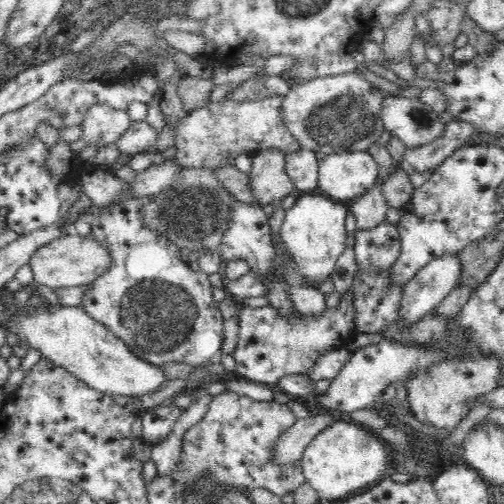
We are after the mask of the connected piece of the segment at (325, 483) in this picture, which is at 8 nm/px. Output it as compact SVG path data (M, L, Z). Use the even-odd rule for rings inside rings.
M338 420L328 428L322 429L306 445L301 458L301 467L305 482L321 499L342 500L354 490L373 487L384 474L388 452L383 440L372 430L366 430L359 422Z

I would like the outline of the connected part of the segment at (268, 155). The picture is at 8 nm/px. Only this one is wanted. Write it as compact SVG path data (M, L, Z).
M278 148L260 150L253 156L250 189L254 199L264 208L281 202L286 196L296 193L294 183L286 173L287 153Z

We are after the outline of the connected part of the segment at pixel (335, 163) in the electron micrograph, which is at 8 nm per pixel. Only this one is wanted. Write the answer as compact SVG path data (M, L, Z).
M367 151L339 153L321 157L318 188L332 200L360 197L375 182L380 166Z

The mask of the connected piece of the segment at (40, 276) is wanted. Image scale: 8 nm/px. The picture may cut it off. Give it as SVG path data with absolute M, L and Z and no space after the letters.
M74 231L38 248L29 260L33 278L50 288L62 288L91 284L112 266L110 249L92 236L80 236Z

